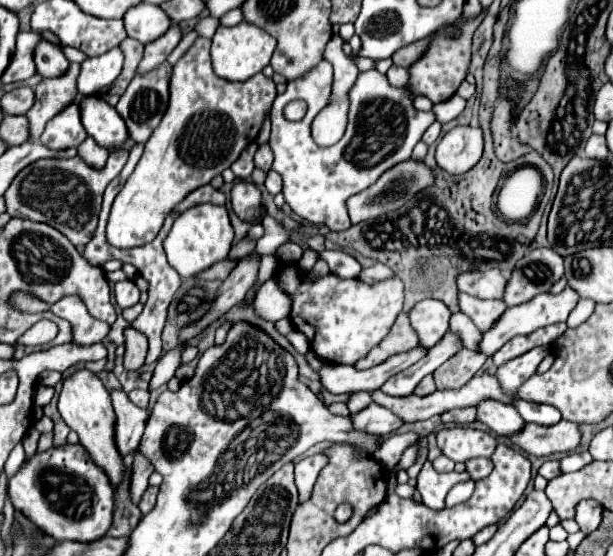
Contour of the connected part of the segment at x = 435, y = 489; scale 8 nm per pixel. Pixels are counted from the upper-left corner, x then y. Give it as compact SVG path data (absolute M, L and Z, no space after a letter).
M427 461L417 477L417 489L423 497L423 503L427 503L429 509L445 509L445 497L449 493L449 489L455 483L467 481L469 475L467 471L463 473L437 473L431 465L431 461Z

